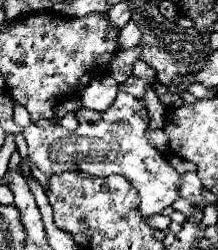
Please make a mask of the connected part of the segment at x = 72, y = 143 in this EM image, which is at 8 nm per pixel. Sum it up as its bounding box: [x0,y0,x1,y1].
[23,91,181,217]

